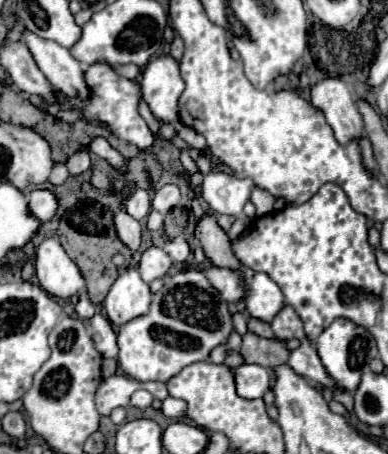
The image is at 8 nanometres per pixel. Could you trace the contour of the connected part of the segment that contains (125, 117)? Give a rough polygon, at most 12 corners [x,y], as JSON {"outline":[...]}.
{"outline":[[111,64],[83,72],[89,96],[41,100],[59,118],[77,110],[89,124],[149,148],[155,136],[139,114],[141,88]]}

